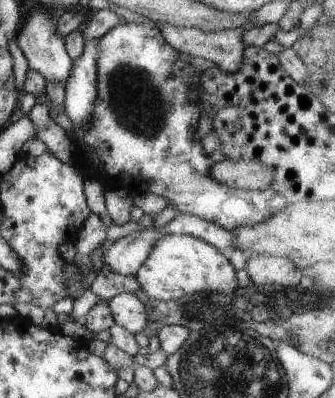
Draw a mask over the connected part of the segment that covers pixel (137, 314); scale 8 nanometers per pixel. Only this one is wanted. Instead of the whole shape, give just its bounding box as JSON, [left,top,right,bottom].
[109,293,147,333]

